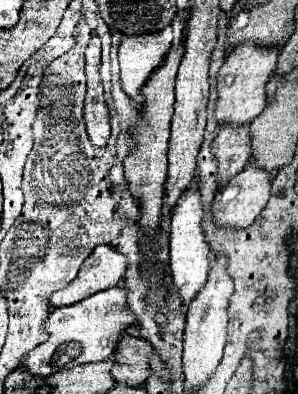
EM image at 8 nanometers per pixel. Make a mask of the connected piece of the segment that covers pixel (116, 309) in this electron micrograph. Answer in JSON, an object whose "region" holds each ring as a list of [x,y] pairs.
{"region":[[[112,287],[112,289],[100,291],[96,295],[90,295],[82,301],[78,301],[76,305],[52,309],[48,319],[44,321],[44,329],[48,333],[48,339],[44,343],[40,343],[38,347],[34,347],[28,355],[22,355],[20,357],[20,367],[24,367],[24,371],[28,371],[30,375],[38,375],[38,377],[48,377],[48,375],[60,371],[62,367],[56,367],[52,363],[52,355],[62,343],[70,343],[70,341],[80,343],[82,351],[76,359],[68,361],[66,367],[106,361],[114,353],[114,349],[118,345],[118,339],[124,333],[124,329],[134,325],[134,321],[136,321],[136,317],[126,307],[126,289],[124,287]]]}

